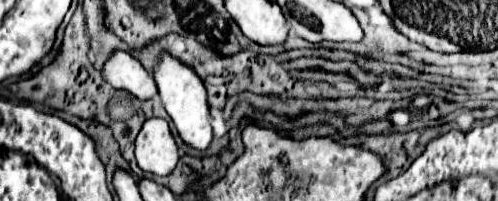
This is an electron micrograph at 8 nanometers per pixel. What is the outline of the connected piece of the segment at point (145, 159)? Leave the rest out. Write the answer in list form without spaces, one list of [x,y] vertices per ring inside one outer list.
[[[145,119],[135,139],[135,159],[143,171],[151,171],[161,177],[175,169],[179,151],[165,119]]]

